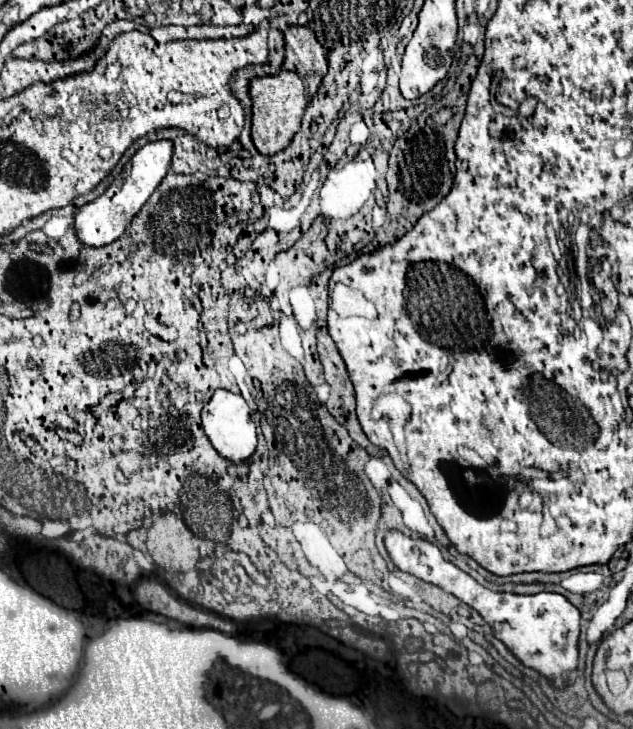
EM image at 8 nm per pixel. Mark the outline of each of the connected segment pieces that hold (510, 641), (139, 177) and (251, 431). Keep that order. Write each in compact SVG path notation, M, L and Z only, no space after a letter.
M390 530L384 538L384 546L392 562L424 582L440 586L442 590L454 594L468 606L480 612L480 616L490 624L494 636L502 640L508 650L528 668L538 670L546 676L556 688L564 688L564 674L576 668L578 662L578 634L580 634L580 610L568 602L566 596L556 592L538 592L538 594L512 594L512 592L494 592L478 584L470 574L444 560L436 544L404 536L398 530Z
M166 140L150 142L144 148L140 148L128 164L122 168L122 174L112 180L112 184L92 202L80 206L74 214L74 230L78 242L86 246L104 246L114 242L122 236L130 220L140 212L140 208L146 204L150 194L158 188L162 178L166 176L170 168L170 156L172 156L172 144Z
M216 390L202 408L202 428L216 452L234 464L248 460L256 450L256 426L252 420L252 408L242 398L242 394L234 394L230 390Z

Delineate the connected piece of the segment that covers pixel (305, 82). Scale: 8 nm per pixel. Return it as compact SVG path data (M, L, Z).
M290 26L284 34L286 40L286 60L278 76L254 78L250 84L252 96L252 140L258 152L272 156L286 148L294 134L300 130L302 114L308 102L320 88L320 82L328 70L326 48L316 40L314 32L306 26Z

